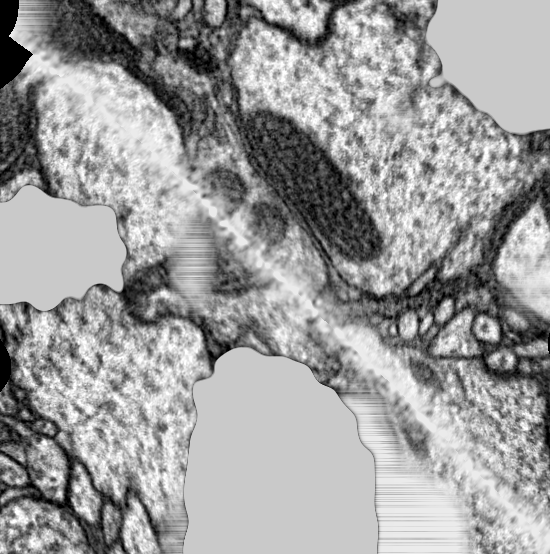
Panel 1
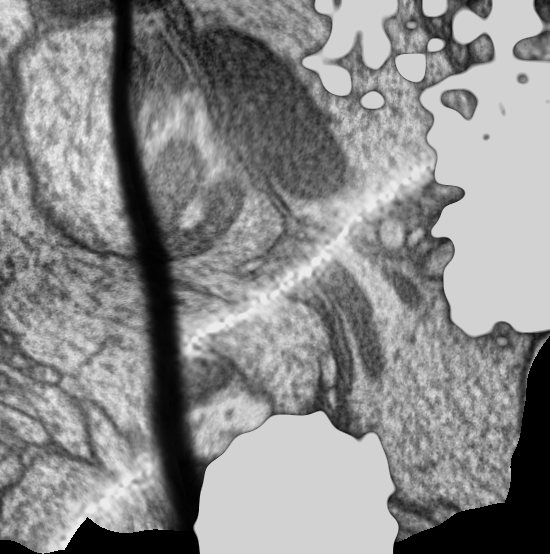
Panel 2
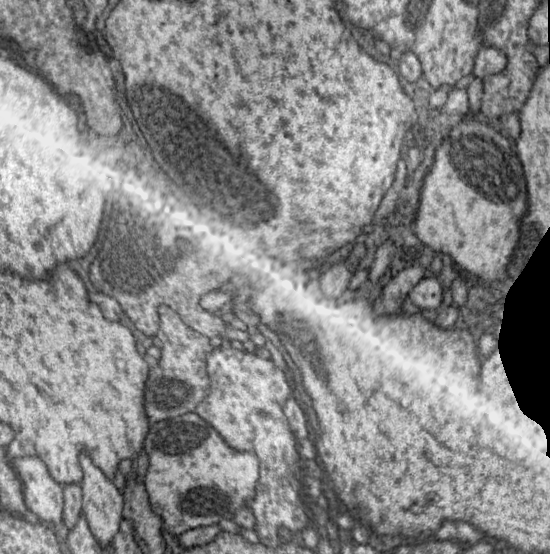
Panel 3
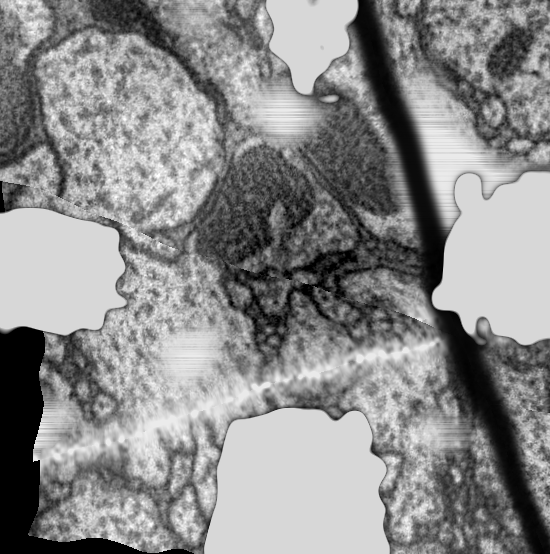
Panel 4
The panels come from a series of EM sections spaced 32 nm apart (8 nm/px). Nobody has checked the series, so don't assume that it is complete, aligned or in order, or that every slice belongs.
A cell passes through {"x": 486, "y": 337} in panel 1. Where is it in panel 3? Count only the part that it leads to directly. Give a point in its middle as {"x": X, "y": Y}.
{"x": 428, "y": 294}

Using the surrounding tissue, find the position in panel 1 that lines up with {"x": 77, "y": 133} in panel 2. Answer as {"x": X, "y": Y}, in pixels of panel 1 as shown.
{"x": 85, "y": 152}

